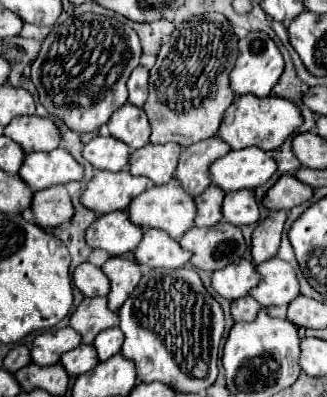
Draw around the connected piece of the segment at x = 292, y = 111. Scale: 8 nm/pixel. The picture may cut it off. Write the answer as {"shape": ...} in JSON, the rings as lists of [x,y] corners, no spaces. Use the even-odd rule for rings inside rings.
{"shape":[[[252,95],[236,97],[232,105],[226,109],[224,119],[218,129],[218,137],[230,145],[230,149],[244,149],[244,147],[260,147],[262,151],[274,151],[278,149],[290,135],[296,133],[296,129],[302,125],[302,115],[300,109],[276,95],[268,95],[264,99],[256,99]]]}

